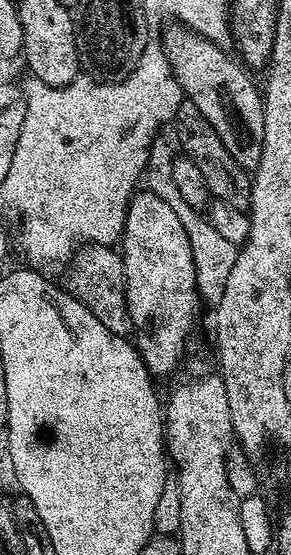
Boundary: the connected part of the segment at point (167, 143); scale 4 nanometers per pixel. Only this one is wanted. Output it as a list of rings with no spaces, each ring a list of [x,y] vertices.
[[[174,123],[164,124],[156,131],[155,139],[148,151],[148,163],[145,167],[144,181],[147,190],[162,198],[166,205],[177,214],[182,229],[186,230],[187,240],[190,241],[191,253],[195,259],[196,288],[201,298],[211,306],[216,306],[222,299],[223,290],[226,289],[227,278],[234,269],[237,259],[237,244],[232,243],[214,229],[209,220],[197,209],[187,204],[174,182],[173,161],[176,153],[181,152],[181,137]]]

